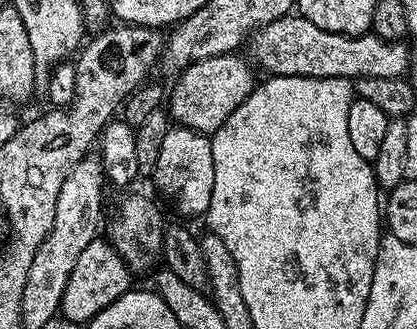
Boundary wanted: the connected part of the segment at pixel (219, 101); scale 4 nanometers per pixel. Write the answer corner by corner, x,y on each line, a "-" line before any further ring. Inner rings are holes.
234,52
201,59
176,76
179,78
175,86
169,89
169,116
176,126
210,135
219,130
221,123
225,123
233,111
237,111
257,84
252,62
246,56
239,56
238,52

